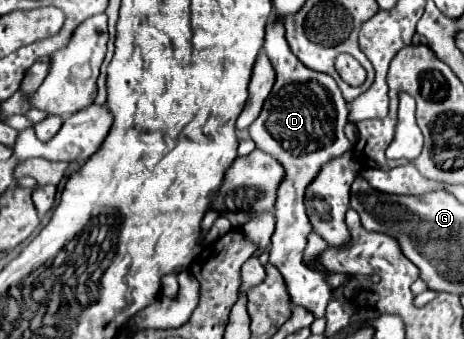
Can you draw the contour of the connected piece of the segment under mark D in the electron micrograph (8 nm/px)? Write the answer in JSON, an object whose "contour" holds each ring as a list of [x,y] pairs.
{"contour":[[[277,17],[269,19],[263,49],[273,61],[273,67],[277,71],[277,81],[263,105],[261,115],[251,123],[249,135],[255,141],[257,149],[277,157],[277,161],[281,161],[281,165],[285,167],[285,181],[283,185],[279,185],[277,193],[277,209],[275,209],[277,223],[275,223],[275,233],[271,237],[269,261],[273,261],[273,265],[281,271],[291,301],[295,305],[309,309],[315,317],[323,317],[333,289],[327,285],[321,273],[311,271],[303,263],[307,235],[313,231],[305,211],[305,189],[317,177],[317,173],[327,161],[341,157],[351,149],[351,143],[343,131],[349,107],[341,95],[341,89],[329,75],[311,71],[297,57],[293,57],[285,39],[285,27],[281,19]]]}

